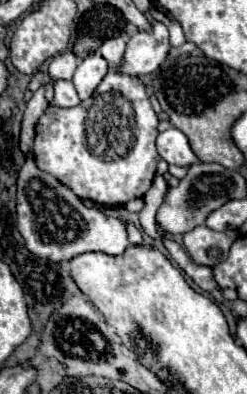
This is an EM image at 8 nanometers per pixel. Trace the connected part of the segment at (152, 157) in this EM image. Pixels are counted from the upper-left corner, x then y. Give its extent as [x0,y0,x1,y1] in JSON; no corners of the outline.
[35,69,159,207]

